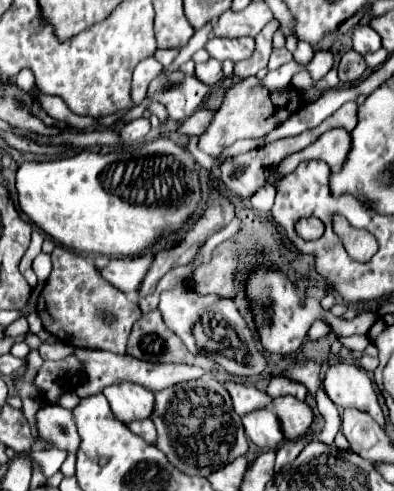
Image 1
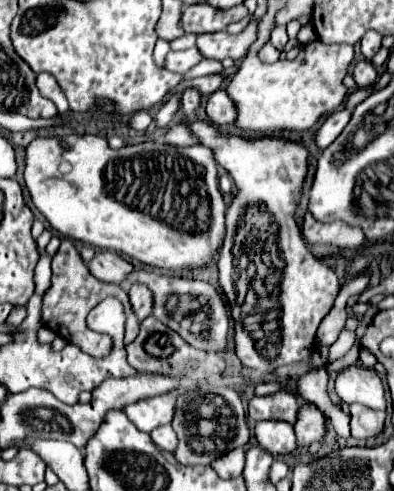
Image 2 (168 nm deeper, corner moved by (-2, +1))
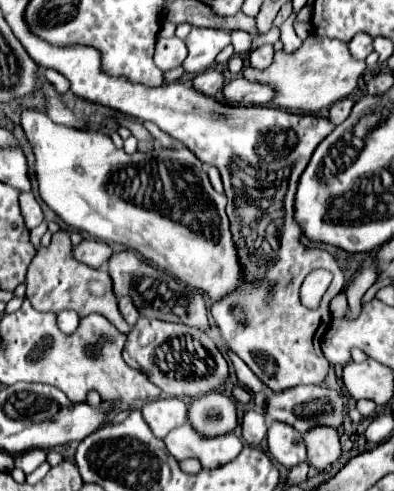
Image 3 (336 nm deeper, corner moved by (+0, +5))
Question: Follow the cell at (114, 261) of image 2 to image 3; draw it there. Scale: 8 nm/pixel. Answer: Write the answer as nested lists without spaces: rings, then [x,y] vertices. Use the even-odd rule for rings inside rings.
[[[84,239],[78,247],[74,247],[74,257],[94,269],[100,269],[106,265],[112,257],[112,249],[104,241],[94,241],[94,239]]]

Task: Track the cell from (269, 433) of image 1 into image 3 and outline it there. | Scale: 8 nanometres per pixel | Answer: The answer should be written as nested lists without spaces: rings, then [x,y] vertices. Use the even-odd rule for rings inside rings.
[[[270,423],[268,425],[268,449],[272,457],[284,467],[294,467],[296,463],[306,459],[306,447],[302,441],[302,433],[286,423]]]

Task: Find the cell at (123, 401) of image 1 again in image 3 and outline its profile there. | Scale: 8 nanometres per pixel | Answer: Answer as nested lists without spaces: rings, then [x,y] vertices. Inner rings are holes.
[[[160,397],[154,401],[148,401],[142,405],[142,417],[152,429],[152,433],[160,439],[166,437],[166,433],[182,423],[188,423],[186,419],[186,401],[180,397]]]

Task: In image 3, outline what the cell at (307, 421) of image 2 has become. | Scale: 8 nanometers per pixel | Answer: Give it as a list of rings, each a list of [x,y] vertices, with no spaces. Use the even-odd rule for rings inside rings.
[[[316,425],[310,431],[306,431],[304,443],[308,449],[310,465],[314,465],[320,471],[324,471],[328,465],[332,465],[342,453],[336,429],[328,427],[328,425]]]

